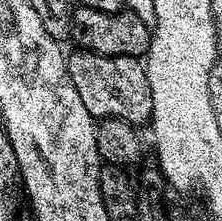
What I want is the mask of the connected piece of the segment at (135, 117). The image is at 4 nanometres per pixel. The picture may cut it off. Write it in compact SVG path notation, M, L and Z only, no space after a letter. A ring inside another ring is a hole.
M73 49L66 58L66 69L84 102L95 118L124 119L135 126L145 125L152 114L152 90L148 86L145 63L136 56L101 56L86 49Z

